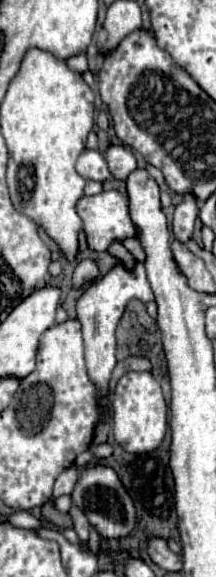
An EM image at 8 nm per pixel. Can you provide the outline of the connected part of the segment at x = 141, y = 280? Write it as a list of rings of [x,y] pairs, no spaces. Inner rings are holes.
[[[140,261],[134,263],[132,269],[128,269],[126,265],[118,263],[110,273],[106,273],[100,281],[90,283],[88,287],[84,287],[78,303],[76,303],[76,311],[78,311],[78,321],[82,323],[82,335],[84,335],[84,347],[86,347],[86,369],[90,379],[96,383],[96,387],[100,389],[100,405],[106,403],[106,391],[108,391],[108,381],[112,375],[112,369],[116,365],[116,339],[114,339],[114,331],[118,321],[122,319],[128,301],[138,299],[142,303],[148,303],[154,299],[152,289],[146,281],[146,271],[144,265]]]

